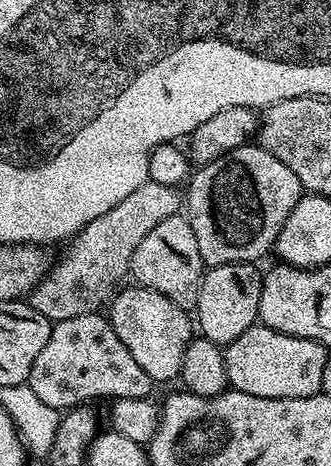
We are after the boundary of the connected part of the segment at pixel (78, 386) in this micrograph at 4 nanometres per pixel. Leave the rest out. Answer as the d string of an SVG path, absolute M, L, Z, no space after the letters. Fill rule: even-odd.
M99 312L78 315L78 319L55 322L50 331L50 339L46 339L46 347L42 347L38 359L34 359L34 367L26 384L32 388L34 395L38 395L38 399L42 399L42 403L46 403L46 407L61 411L75 409L77 405L96 403L92 401L99 397L148 397L151 389L154 389L150 375L146 375L142 367L138 367L136 360L130 356L130 351L126 351L122 339L114 335L112 322Z

